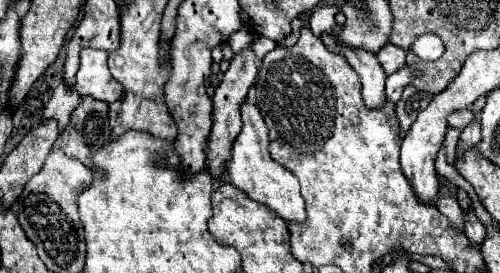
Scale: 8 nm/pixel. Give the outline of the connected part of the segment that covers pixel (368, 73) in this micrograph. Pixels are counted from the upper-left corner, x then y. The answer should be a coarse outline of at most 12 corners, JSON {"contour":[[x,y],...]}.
{"contour":[[361,48],[341,52],[363,84],[369,108],[381,108],[385,70],[373,52]]}

